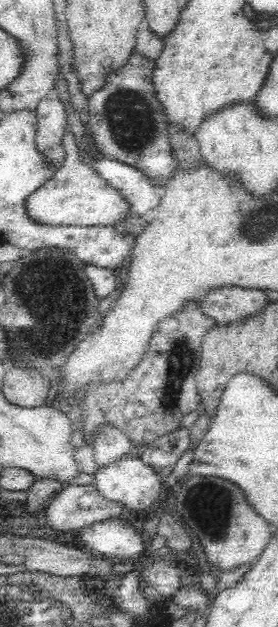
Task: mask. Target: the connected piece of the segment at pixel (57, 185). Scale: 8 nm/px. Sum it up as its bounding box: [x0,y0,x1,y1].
[28,123,132,228]

